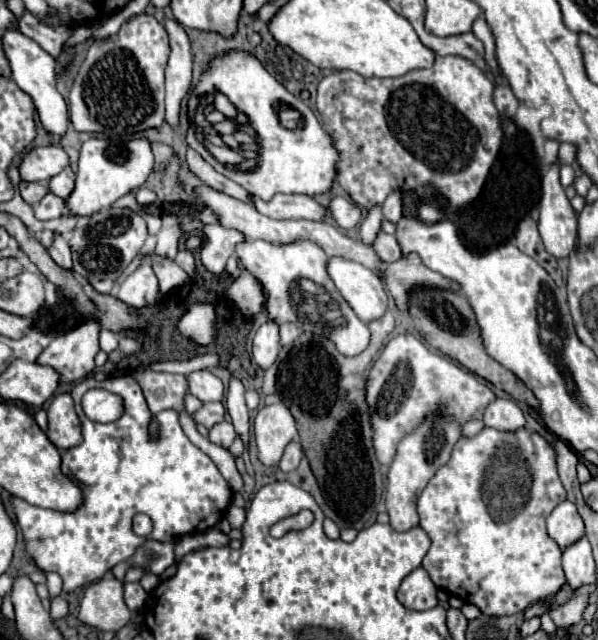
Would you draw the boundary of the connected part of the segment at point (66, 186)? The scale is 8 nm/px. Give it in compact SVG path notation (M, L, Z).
M65 167L59 175L51 177L47 183L49 191L61 199L69 197L69 193L73 191L73 185L75 185L75 173L71 171L71 167Z

